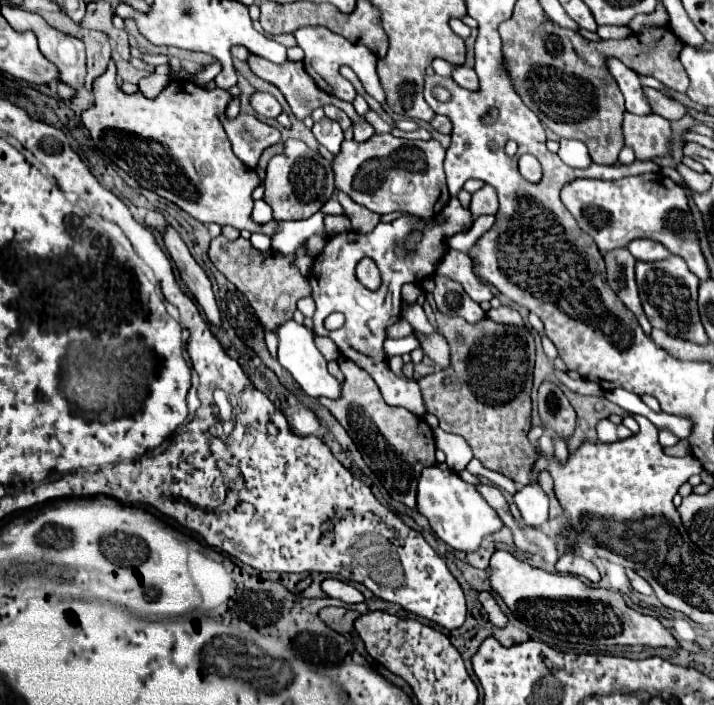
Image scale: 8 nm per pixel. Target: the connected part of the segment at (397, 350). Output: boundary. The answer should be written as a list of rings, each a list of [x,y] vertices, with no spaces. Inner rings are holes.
[[[410,334],[410,336],[404,336],[404,338],[388,338],[388,340],[384,342],[384,350],[386,350],[388,356],[394,356],[394,354],[402,356],[402,354],[412,352],[414,348],[418,348],[418,344],[420,344],[420,342]]]

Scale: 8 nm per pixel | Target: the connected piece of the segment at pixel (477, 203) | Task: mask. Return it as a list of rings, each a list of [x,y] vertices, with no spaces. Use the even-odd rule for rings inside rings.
[[[492,186],[480,188],[476,194],[472,194],[472,214],[478,218],[482,214],[496,214],[498,212],[498,196]]]

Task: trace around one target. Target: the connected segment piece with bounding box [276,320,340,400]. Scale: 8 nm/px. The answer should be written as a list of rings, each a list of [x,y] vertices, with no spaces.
[[[286,320],[284,324],[278,326],[276,330],[280,346],[278,346],[278,362],[282,364],[284,370],[292,374],[292,378],[300,384],[300,388],[308,396],[324,396],[324,398],[334,398],[340,396],[340,382],[326,370],[326,360],[320,354],[320,350],[314,344],[314,332],[308,330],[304,324],[298,324],[296,320]]]

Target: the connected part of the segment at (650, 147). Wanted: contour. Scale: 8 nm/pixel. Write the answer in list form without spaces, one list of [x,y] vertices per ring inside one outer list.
[[[626,112],[624,116],[624,138],[626,146],[632,146],[636,160],[654,160],[668,154],[670,142],[670,122],[658,114],[636,116]]]

